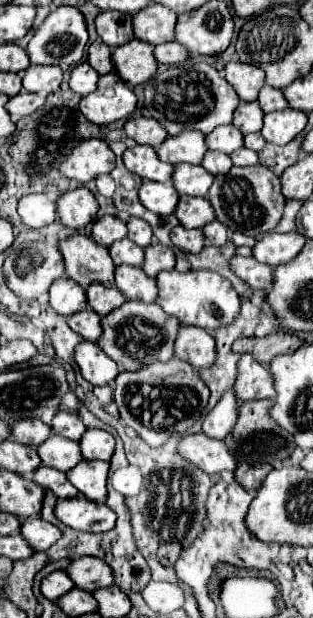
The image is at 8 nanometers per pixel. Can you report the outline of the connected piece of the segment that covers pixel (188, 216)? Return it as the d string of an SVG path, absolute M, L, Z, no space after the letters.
M180 195L174 215L186 229L198 229L216 219L212 213L212 205L208 205L206 197L188 197L188 195Z

